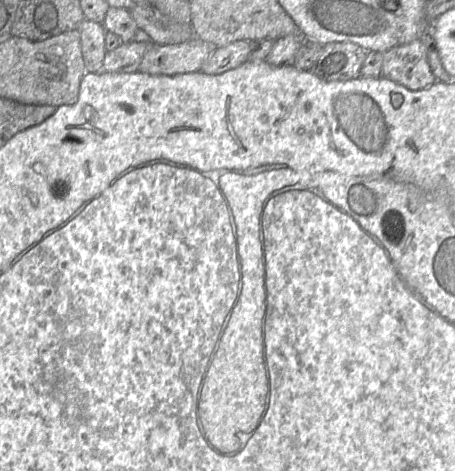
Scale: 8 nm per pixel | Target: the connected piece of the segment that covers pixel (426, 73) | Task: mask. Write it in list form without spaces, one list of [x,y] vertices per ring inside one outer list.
[[[420,40],[395,46],[383,52],[381,76],[410,90],[420,90],[435,83],[427,57]]]

